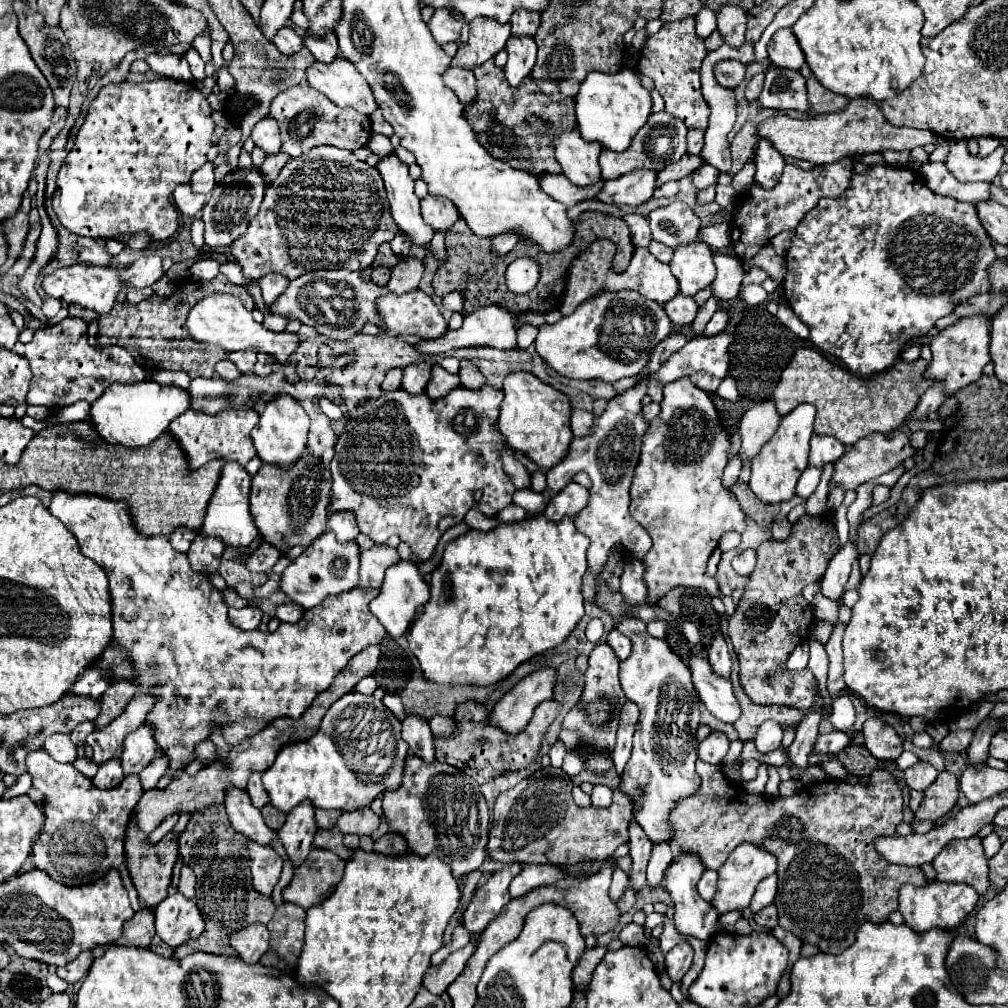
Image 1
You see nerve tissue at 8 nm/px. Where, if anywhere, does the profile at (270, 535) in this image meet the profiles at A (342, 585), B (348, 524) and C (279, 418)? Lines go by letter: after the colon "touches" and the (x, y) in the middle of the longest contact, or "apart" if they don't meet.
A: touches (317, 538)
B: touches (327, 520)
C: touches (283, 468)

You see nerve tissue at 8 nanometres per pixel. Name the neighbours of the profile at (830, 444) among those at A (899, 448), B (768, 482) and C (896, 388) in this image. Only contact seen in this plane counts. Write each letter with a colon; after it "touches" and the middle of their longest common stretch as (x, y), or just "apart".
A: touches (842, 455)
B: touches (809, 449)
C: touches (833, 437)

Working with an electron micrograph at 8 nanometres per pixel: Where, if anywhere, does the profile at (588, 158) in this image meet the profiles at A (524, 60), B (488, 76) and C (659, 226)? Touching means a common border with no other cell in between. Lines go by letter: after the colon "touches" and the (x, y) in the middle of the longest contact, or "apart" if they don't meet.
A: apart
B: touches (554, 148)
C: apart

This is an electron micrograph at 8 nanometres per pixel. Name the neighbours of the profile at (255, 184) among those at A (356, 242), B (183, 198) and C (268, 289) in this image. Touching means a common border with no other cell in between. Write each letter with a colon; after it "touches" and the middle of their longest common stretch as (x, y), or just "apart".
A: touches (251, 218)
B: touches (203, 206)
C: apart

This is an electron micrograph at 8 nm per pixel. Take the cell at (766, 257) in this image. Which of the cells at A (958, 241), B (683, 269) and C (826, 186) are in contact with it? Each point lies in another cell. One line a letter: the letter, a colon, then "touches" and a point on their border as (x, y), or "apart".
A: touches (786, 270)
B: apart
C: touches (758, 251)

